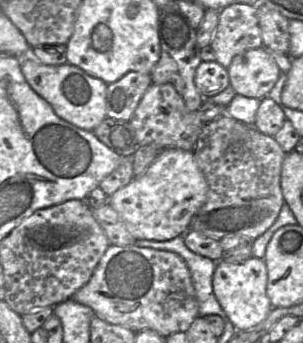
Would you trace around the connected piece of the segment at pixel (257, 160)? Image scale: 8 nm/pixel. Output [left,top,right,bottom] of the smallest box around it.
[190,114,286,241]

